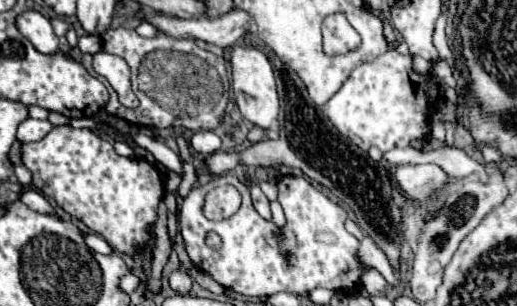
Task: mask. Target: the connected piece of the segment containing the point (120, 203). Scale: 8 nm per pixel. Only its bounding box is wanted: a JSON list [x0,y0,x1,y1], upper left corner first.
[23,126,165,258]

